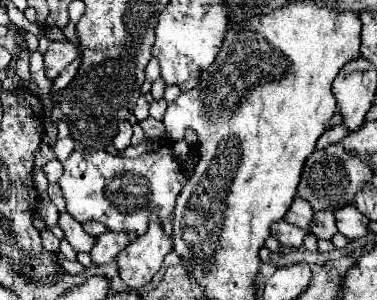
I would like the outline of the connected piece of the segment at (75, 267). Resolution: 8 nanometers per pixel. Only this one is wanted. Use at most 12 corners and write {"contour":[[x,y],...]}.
{"contour":[[56,250],[56,258],[64,266],[68,274],[82,274],[84,266],[78,260],[74,262],[66,260]]}

